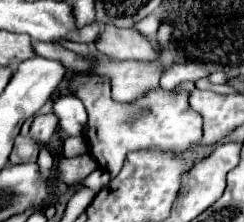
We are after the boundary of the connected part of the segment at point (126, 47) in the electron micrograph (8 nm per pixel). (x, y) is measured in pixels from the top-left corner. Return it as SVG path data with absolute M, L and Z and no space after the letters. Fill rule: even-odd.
M114 25L102 27L102 37L94 41L94 49L106 55L108 59L158 59L158 51L150 45L146 37L142 37L136 29L120 29Z

